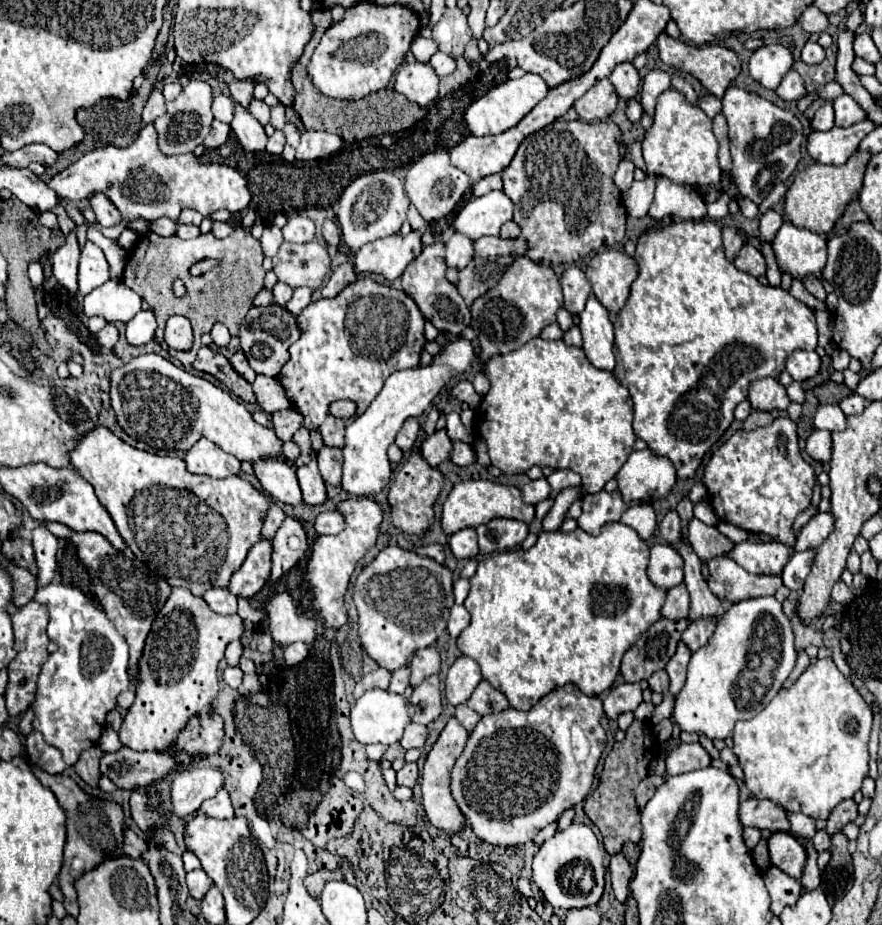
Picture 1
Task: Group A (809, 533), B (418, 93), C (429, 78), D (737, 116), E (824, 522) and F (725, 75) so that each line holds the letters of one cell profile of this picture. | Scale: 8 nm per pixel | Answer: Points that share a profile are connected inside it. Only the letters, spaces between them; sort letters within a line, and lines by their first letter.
A E
B C
D
F

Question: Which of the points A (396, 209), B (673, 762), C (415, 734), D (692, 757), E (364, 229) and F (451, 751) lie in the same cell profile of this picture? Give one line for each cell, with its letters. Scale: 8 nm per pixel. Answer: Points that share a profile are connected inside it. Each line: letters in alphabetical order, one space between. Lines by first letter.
A E
B D
C
F

